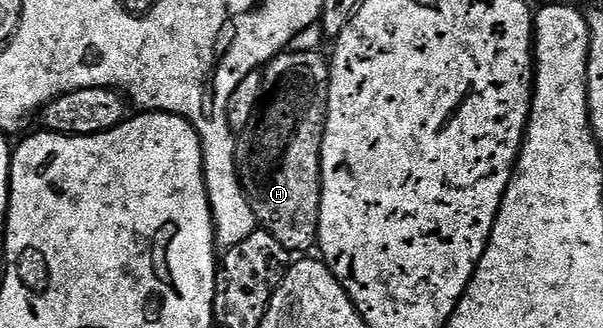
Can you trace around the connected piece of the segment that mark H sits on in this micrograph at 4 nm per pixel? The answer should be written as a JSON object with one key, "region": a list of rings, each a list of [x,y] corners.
{"region":[[[286,51],[278,53],[276,57],[269,60],[269,64],[264,66],[263,76],[265,78],[265,95],[261,98],[261,108],[251,119],[248,127],[238,136],[237,139],[237,174],[241,176],[241,186],[245,188],[245,194],[249,197],[251,207],[257,216],[258,226],[266,229],[283,247],[290,251],[296,249],[309,249],[317,245],[317,232],[319,231],[319,211],[321,210],[321,148],[323,147],[323,135],[325,134],[325,124],[327,123],[327,103],[329,102],[329,66],[330,62],[321,58],[320,52],[308,53],[299,51],[294,53]]]}

